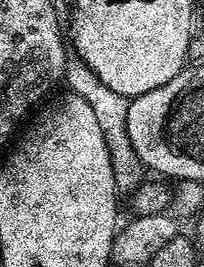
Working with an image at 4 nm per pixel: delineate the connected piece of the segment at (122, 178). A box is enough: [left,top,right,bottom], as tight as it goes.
[65,61,145,197]

